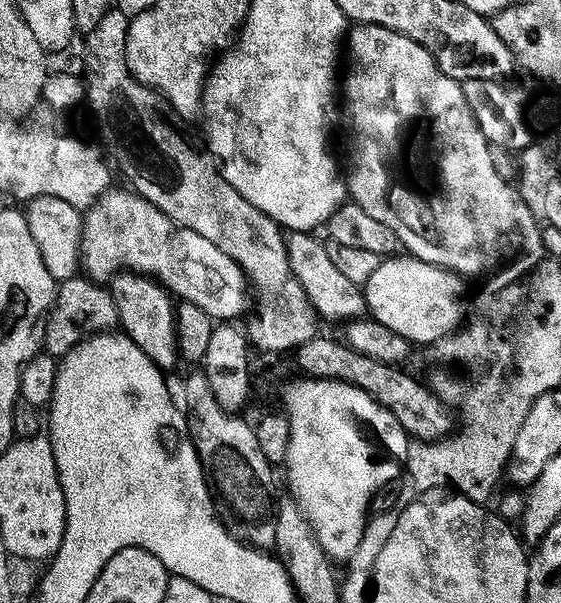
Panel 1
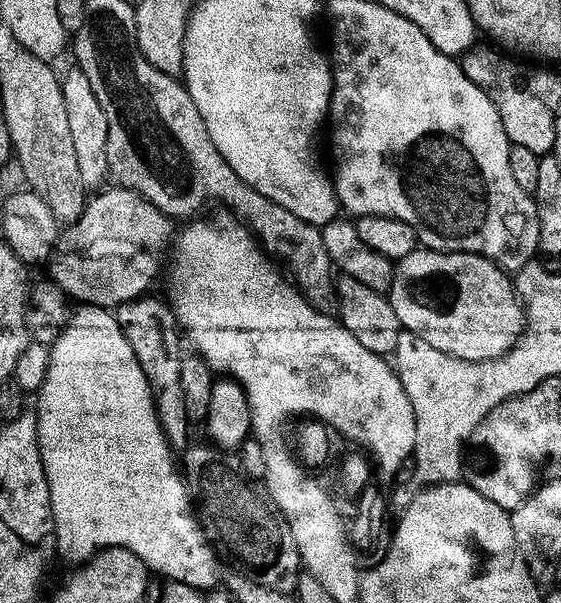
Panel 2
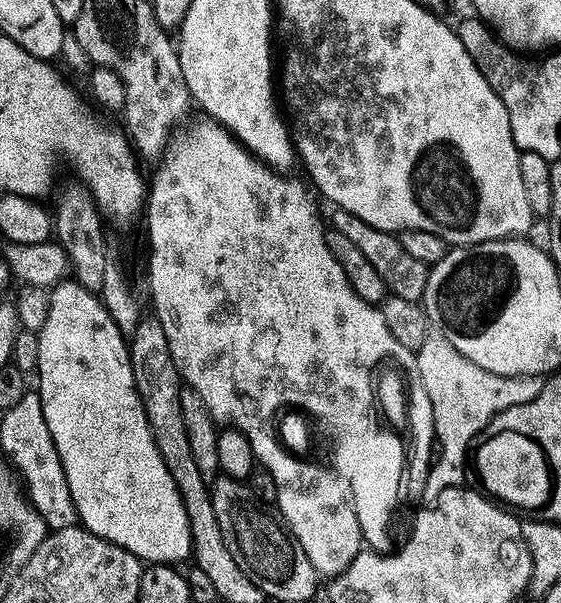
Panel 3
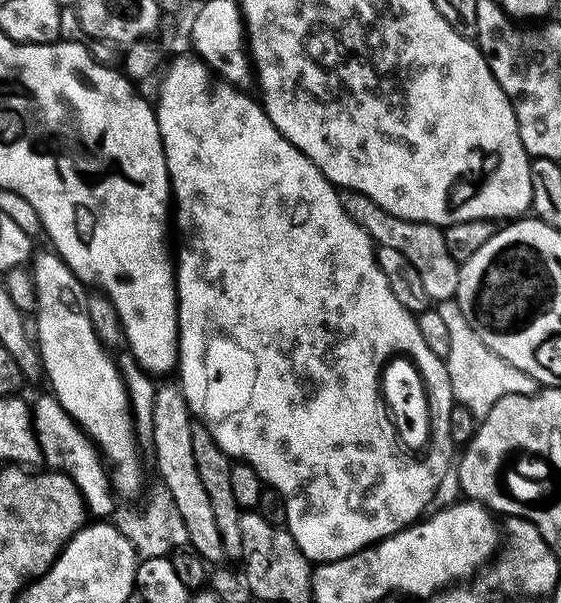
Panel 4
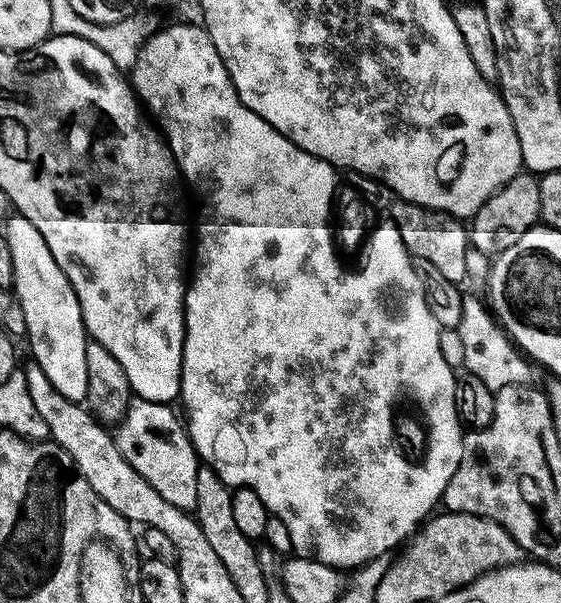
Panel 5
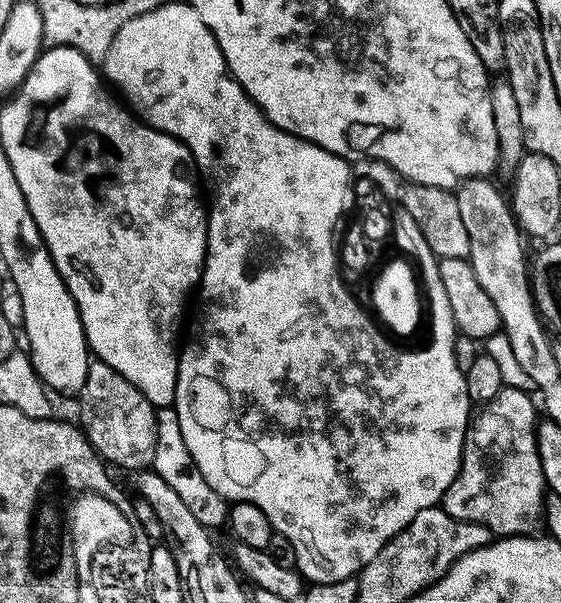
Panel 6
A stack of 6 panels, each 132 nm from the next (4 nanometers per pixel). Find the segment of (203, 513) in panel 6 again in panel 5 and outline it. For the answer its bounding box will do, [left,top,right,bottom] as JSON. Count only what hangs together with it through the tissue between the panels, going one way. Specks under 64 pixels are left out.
[113,397,200,512]

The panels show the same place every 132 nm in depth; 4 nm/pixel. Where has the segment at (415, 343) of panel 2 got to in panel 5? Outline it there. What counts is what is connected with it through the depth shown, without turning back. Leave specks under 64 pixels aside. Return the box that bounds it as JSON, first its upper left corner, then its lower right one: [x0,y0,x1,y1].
[459,294,537,393]

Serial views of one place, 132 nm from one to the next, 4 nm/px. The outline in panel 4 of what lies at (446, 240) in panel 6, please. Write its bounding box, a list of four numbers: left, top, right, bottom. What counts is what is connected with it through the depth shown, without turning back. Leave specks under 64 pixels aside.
[340,190,458,302]

